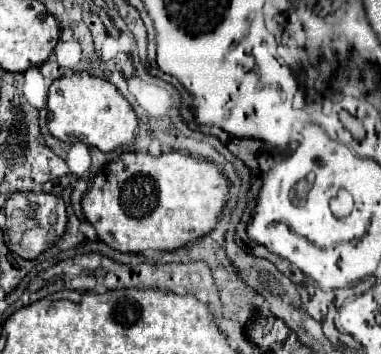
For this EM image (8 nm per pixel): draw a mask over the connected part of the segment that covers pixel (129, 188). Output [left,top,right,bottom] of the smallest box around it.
[81,152,227,252]

